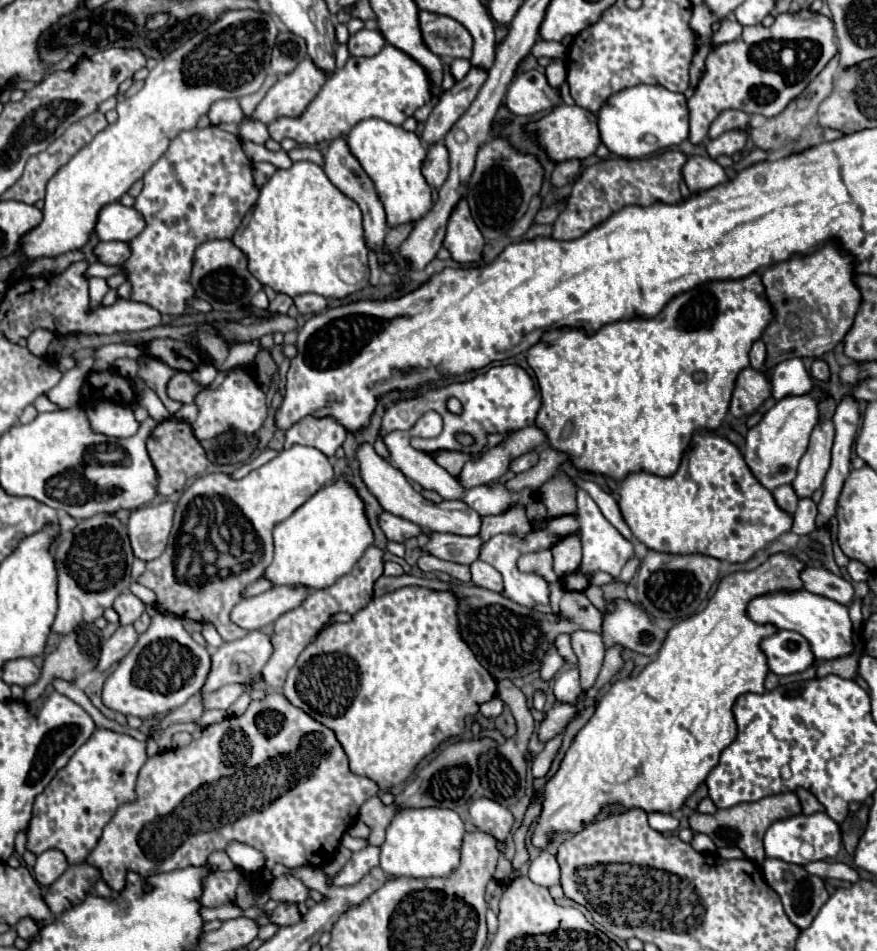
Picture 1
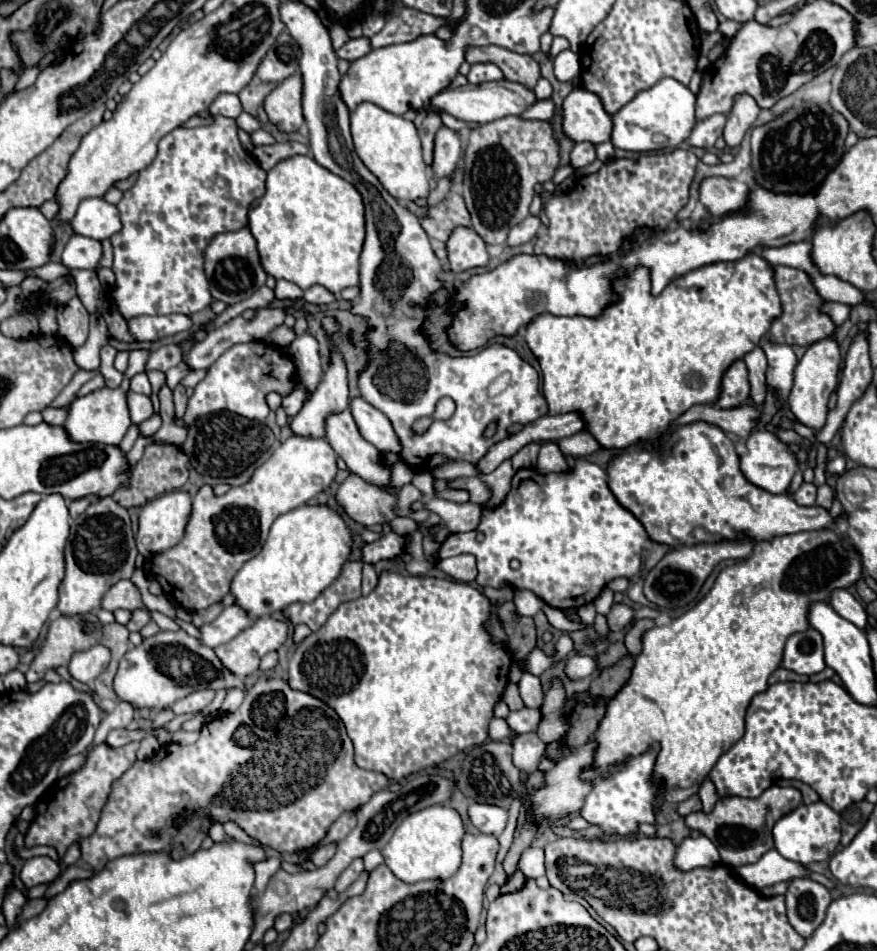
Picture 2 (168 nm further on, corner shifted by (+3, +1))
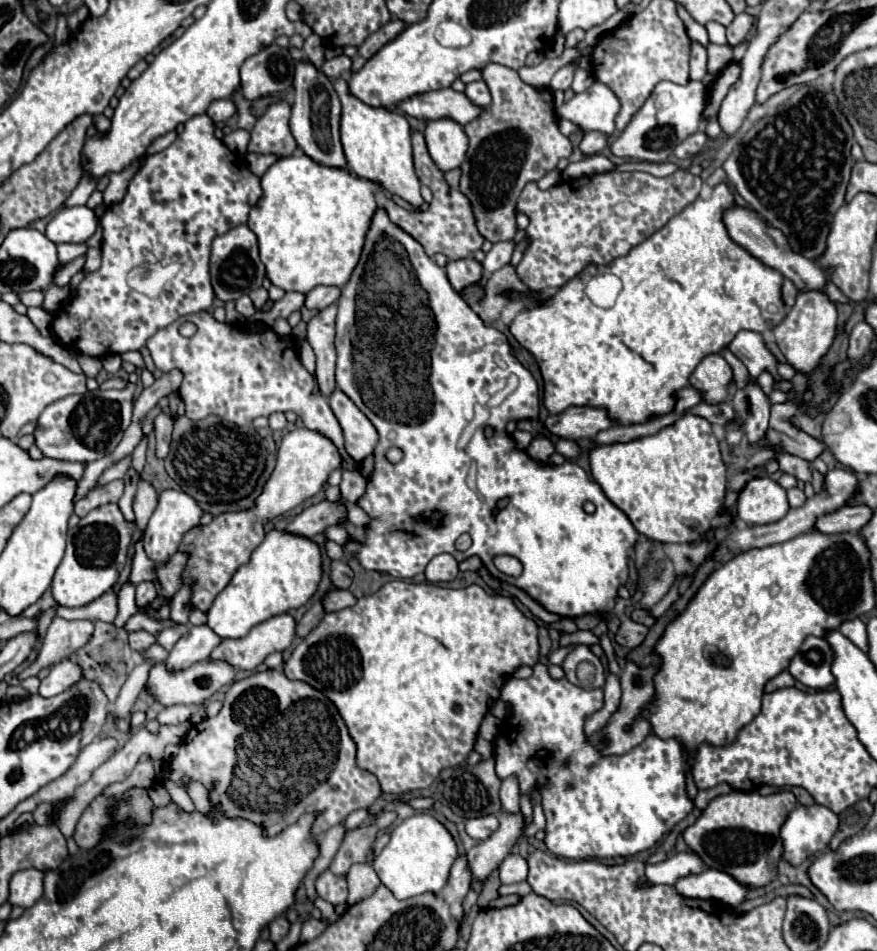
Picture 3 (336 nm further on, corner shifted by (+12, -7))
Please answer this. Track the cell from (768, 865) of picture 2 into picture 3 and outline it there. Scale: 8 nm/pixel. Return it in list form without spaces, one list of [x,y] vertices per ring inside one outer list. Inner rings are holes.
[[[705,869],[699,875],[679,879],[675,883],[675,889],[685,897],[715,899],[729,907],[739,907],[749,893],[749,887],[741,887],[741,883],[737,883],[737,879],[733,879],[731,875],[725,875],[725,871],[713,869]]]

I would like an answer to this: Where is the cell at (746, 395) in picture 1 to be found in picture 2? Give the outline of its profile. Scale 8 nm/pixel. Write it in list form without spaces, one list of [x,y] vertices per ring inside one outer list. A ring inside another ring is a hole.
[[[742,359],[734,361],[726,373],[722,375],[722,383],[720,383],[720,397],[716,401],[716,407],[722,409],[730,409],[730,407],[738,407],[744,405],[748,401],[750,395],[750,383],[748,383],[748,371]]]

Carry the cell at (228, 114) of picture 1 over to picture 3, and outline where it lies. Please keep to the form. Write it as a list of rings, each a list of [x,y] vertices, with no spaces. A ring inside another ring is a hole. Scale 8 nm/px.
[[[221,99],[221,101],[213,101],[207,109],[207,115],[215,121],[215,123],[227,123],[233,115],[235,115],[235,105],[231,99]]]

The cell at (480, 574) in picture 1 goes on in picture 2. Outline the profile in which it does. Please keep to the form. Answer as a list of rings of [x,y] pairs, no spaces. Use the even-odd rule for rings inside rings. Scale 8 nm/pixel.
[[[454,555],[454,557],[448,557],[448,559],[440,559],[436,563],[436,567],[440,571],[444,571],[448,577],[456,579],[456,581],[464,581],[464,583],[470,583],[476,579],[478,571],[476,571],[476,559],[474,555]]]

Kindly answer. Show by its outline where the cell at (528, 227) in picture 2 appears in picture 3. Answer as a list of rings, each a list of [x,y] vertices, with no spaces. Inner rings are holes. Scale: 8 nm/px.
[[[499,241],[499,243],[495,243],[491,247],[491,251],[487,253],[485,261],[483,261],[483,269],[489,271],[489,273],[501,269],[503,265],[507,265],[511,261],[513,249],[515,249],[515,241]]]

